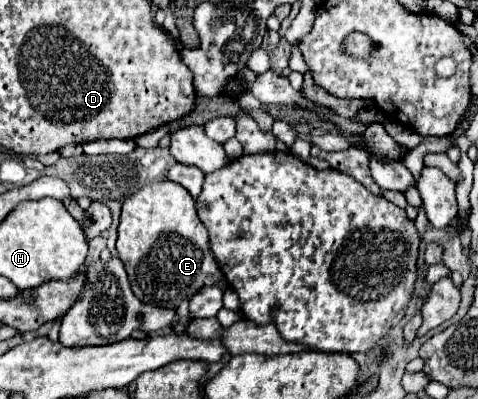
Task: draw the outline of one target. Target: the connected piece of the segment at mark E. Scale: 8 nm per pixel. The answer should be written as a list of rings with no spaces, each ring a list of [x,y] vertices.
[[[170,180],[148,184],[124,200],[120,226],[118,226],[116,250],[128,272],[132,292],[144,304],[152,304],[152,306],[174,308],[182,300],[194,296],[200,288],[216,284],[222,274],[218,268],[218,262],[212,256],[208,232],[196,214],[194,198],[190,196],[190,192],[186,192],[186,188],[182,188]]]

